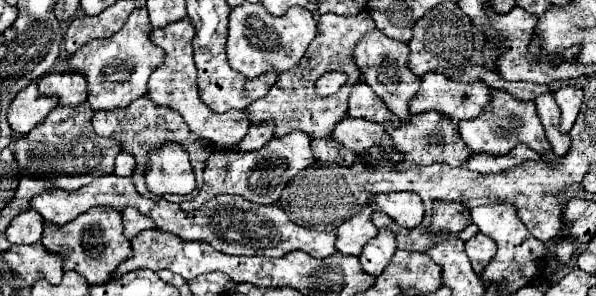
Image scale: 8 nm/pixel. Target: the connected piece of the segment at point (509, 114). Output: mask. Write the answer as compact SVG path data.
M491 90L491 104L485 108L485 112L473 120L459 122L457 128L459 128L459 134L461 134L463 142L467 144L467 148L471 148L471 152L475 152L475 154L481 154L481 152L493 154L493 156L507 154L509 150L513 150L517 146L517 142L527 144L529 148L533 148L539 154L547 154L551 150L551 144L545 138L545 130L539 122L535 104L517 100L503 90Z

